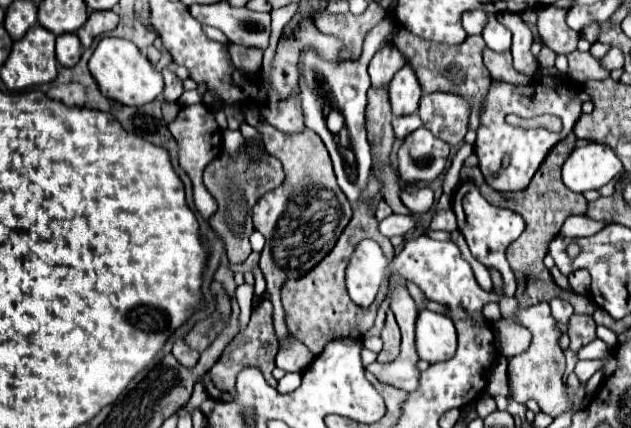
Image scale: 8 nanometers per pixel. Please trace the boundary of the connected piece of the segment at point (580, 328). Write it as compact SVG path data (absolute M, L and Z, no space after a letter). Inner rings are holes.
M573 314L569 320L571 350L581 350L585 344L595 340L595 320L587 314Z

